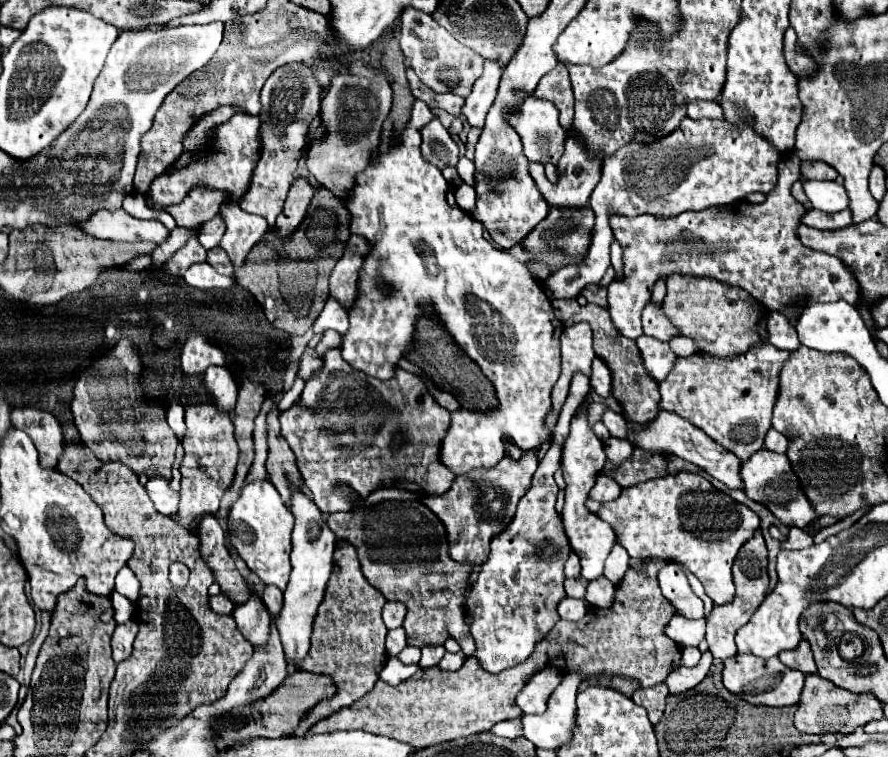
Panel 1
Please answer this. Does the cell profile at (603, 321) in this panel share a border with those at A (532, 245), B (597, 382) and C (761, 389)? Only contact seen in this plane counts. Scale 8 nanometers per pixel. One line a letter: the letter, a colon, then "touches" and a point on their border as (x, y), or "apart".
A: apart
B: touches (609, 371)
C: touches (660, 397)

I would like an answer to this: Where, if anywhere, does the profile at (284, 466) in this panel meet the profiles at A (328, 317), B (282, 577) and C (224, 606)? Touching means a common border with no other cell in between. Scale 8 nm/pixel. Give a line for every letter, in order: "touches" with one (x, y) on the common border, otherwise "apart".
A: apart
B: touches (274, 486)
C: apart

